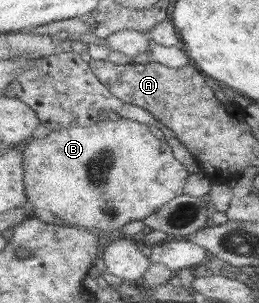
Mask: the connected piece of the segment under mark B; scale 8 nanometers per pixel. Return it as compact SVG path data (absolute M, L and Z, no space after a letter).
M102 118L98 123L88 127L74 126L70 129L60 129L52 131L48 137L44 139L32 139L26 145L23 151L24 159L23 165L25 170L25 189L29 203L34 207L39 207L51 212L55 217L60 218L66 225L85 228L92 232L98 232L104 235L115 236L118 235L121 229L128 225L131 221L143 221L147 217L154 215L160 208L164 207L169 201L176 199L179 195L185 193L185 188L189 177L192 173L174 157L172 147L167 142L161 141L154 133L150 131L148 124L140 123L126 118L119 118L119 120L111 121Z

